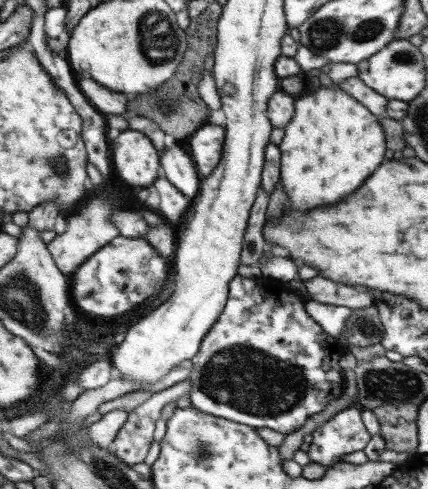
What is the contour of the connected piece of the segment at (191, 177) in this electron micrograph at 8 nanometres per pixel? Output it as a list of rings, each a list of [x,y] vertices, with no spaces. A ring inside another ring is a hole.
[[[178,143],[173,147],[165,147],[160,153],[159,163],[166,181],[170,181],[185,198],[194,200],[199,192],[200,176],[184,145]]]

